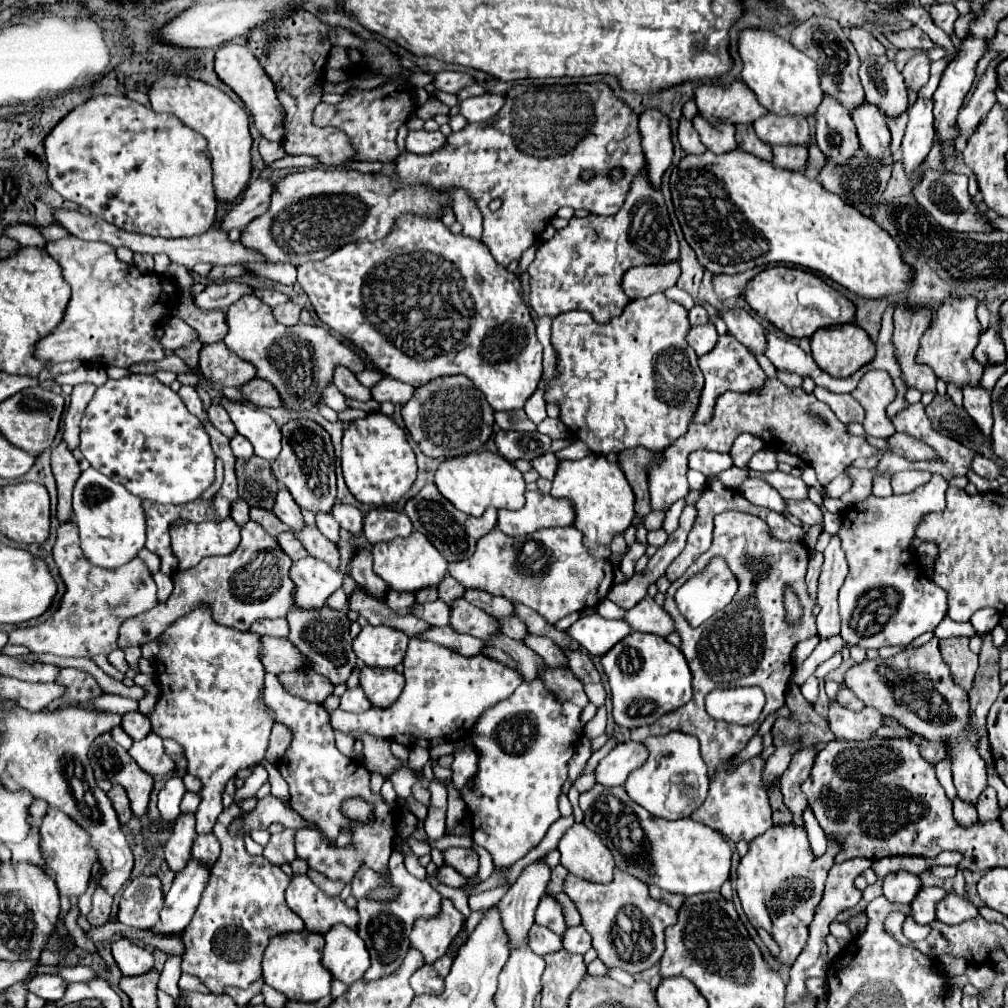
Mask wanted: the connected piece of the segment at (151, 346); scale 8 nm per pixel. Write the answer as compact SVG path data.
M64 238L48 244L46 250L64 270L64 278L72 286L72 298L68 304L68 312L60 326L42 338L36 344L36 356L46 360L48 364L56 362L92 362L100 366L122 366L130 368L134 364L148 364L162 360L164 346L156 338L156 330L168 312L166 300L176 300L176 286L162 274L146 274L140 272L134 264L124 264L116 258L116 250L104 242L86 242L80 238Z

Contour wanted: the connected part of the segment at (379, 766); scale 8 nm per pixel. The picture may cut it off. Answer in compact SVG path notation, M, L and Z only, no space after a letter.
M364 736L364 756L366 756L366 768L370 772L380 772L382 776L390 776L392 770L396 770L398 766L408 766L408 762L402 762L398 758L392 756L390 752L390 742L384 738L376 738L376 736Z

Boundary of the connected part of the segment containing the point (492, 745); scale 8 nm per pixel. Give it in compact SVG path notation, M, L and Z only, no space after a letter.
M536 680L532 684L522 682L512 698L498 702L494 708L482 714L472 728L472 744L478 748L478 772L474 776L474 788L464 788L464 802L472 818L472 838L478 846L492 854L496 866L512 866L540 844L554 820L558 820L558 796L562 784L568 780L568 760L574 754L574 746L582 736L580 708L568 702L558 702L546 686Z

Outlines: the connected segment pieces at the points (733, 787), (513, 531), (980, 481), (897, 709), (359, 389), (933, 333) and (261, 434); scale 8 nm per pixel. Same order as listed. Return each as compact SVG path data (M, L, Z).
M754 756L752 760L740 764L734 772L726 772L726 764L722 764L718 774L710 780L708 798L692 814L692 820L722 832L732 842L738 840L752 842L752 838L764 834L772 826L772 812L770 812L768 796L762 790L762 766L764 760L760 756Z
M526 492L522 510L498 510L498 528L508 536L532 534L538 528L570 526L574 522L574 508L568 500L556 500L540 492Z
M970 469L967 472L966 476L967 476L968 480L977 487L977 489L980 493L990 492L990 491L993 491L993 490L991 490L992 488L995 489L998 487L996 481L992 482L986 478L982 478L982 477L978 476L977 474L975 474L975 472L972 469Z
M936 636L924 646L904 650L892 658L884 660L878 656L852 666L844 676L844 684L866 706L880 710L884 716L896 720L910 732L924 738L944 738L944 742L948 742L948 760L952 764L958 796L976 802L978 794L988 786L986 762L980 758L980 754L976 754L976 738L972 738L972 730L968 730L968 692L952 678L948 664L940 656Z
M338 366L336 372L334 372L334 386L346 396L346 398L352 398L352 400L358 400L358 402L368 402L372 400L372 394L370 394L370 388L362 386L358 382L358 378L344 366Z
M948 298L936 318L932 320L930 328L922 336L920 350L916 360L920 364L926 364L934 370L936 378L944 380L946 384L956 384L958 388L962 386L978 386L984 368L972 358L972 350L976 348L976 342L980 338L980 322L976 318L976 306L978 302L974 298Z
M226 396L222 398L222 406L230 414L238 434L250 440L254 454L270 462L276 460L276 456L280 454L280 428L274 424L274 420L260 408L236 404Z

